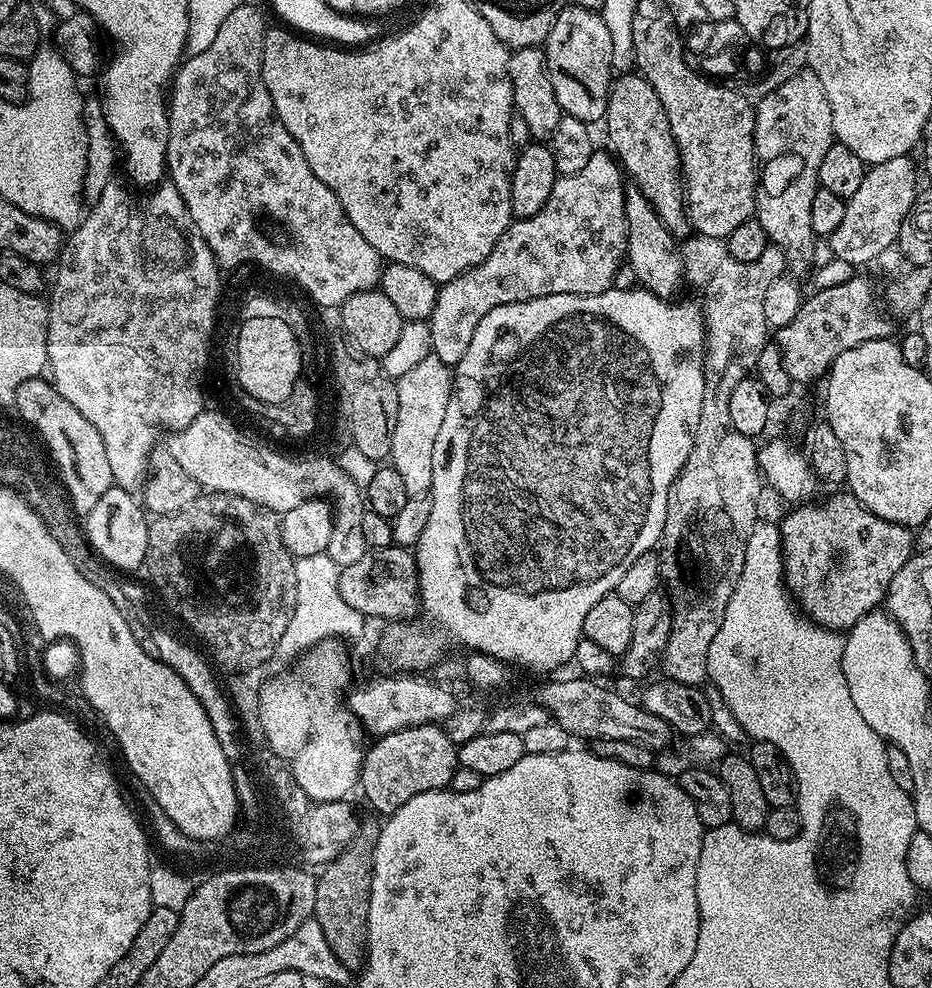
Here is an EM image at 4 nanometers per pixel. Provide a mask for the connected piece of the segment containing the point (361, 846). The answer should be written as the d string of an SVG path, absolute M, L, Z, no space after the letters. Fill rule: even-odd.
M368 814L360 820L360 829L354 838L328 864L319 869L316 876L316 910L314 919L322 926L334 958L350 970L363 969L368 955L368 915L370 914L370 890L372 889L372 863L378 846L381 821Z

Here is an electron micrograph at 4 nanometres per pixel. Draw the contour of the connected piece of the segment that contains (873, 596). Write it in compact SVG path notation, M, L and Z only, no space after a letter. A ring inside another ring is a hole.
M847 490L825 500L801 502L779 521L780 549L784 552L784 583L801 612L818 626L837 634L847 633L866 613L877 611L885 603L894 574L914 555L914 532L904 524L878 518Z

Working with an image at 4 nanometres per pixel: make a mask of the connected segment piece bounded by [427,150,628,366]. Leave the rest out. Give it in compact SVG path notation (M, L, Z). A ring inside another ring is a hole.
M593 151L590 162L586 162L578 174L557 176L546 206L538 214L513 219L502 238L490 250L490 254L478 266L455 276L450 282L439 285L440 293L434 302L434 310L428 317L432 355L449 366L454 366L470 347L470 338L478 330L478 322L494 306L506 306L510 302L526 302L534 298L546 298L550 294L578 294L593 296L602 294L612 287L614 274L625 263L628 250L626 234L626 202L624 189L626 176L615 156L607 151Z

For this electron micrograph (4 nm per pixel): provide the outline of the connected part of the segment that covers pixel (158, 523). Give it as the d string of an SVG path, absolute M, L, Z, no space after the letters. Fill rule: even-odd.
M208 492L197 496L196 501L189 508L184 508L181 512L175 512L168 515L164 512L162 515L153 517L148 525L148 541L146 542L146 558L144 559L143 571L148 580L147 583L160 591L160 596L164 599L164 604L197 636L198 639L208 648L207 653L217 668L217 671L224 679L224 684L237 712L245 735L260 744L266 744L268 737L268 728L262 727L262 718L264 716L264 699L266 698L266 689L270 682L286 682L286 678L296 668L289 664L287 659L283 659L278 647L282 641L282 634L285 633L286 626L289 625L290 616L294 613L295 595L297 593L298 583L295 581L296 561L292 555L287 552L286 546L282 542L280 533L281 517L266 506L258 502L250 502L250 498L242 498L238 494L226 494L225 492Z

